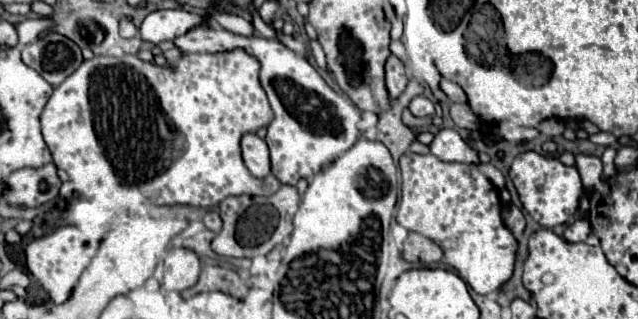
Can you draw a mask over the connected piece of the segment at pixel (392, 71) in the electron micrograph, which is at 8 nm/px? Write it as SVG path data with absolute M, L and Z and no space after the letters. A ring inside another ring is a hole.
M391 55L385 65L385 87L387 87L389 99L397 99L403 93L405 85L407 85L405 65L395 55Z

